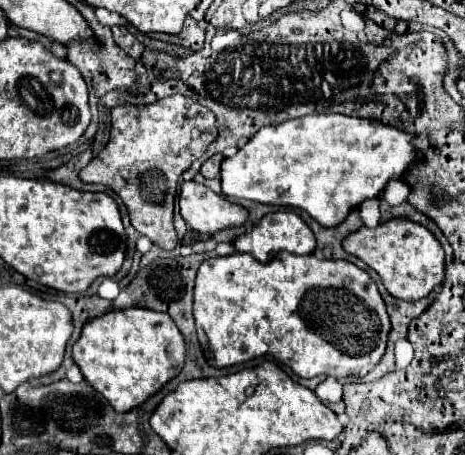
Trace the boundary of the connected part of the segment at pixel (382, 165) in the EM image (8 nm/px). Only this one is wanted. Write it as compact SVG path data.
M306 115L290 119L280 125L262 127L234 157L222 161L220 181L222 193L236 199L250 199L266 205L288 205L306 211L324 227L334 227L344 221L350 209L358 207L364 199L380 197L390 179L400 179L408 165L414 161L412 147L414 133L406 133L392 125L378 121L348 117L348 115Z

